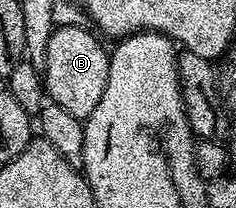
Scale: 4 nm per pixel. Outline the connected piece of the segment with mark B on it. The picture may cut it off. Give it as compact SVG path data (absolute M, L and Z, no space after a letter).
M85 25L60 26L51 34L47 46L47 66L44 73L44 89L49 101L60 104L72 116L87 119L104 96L104 84L108 84L110 55L102 47L97 33L89 34Z

